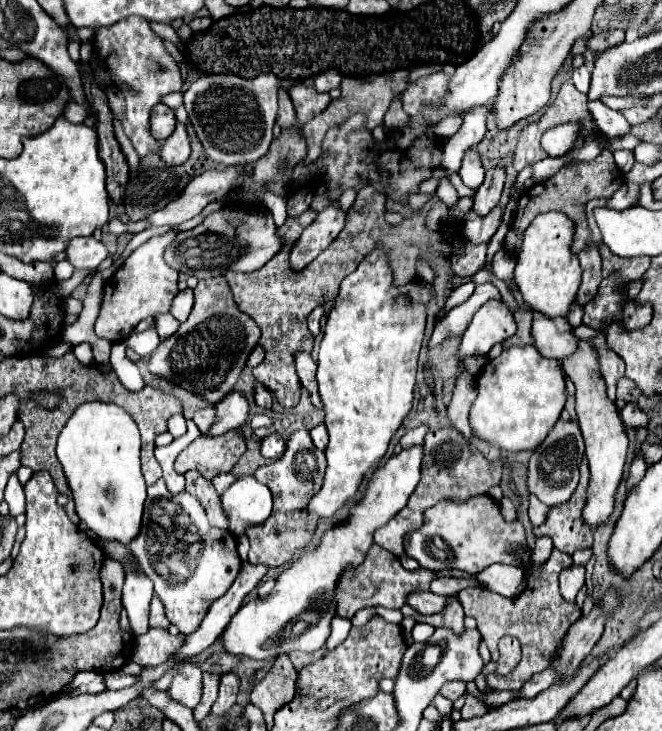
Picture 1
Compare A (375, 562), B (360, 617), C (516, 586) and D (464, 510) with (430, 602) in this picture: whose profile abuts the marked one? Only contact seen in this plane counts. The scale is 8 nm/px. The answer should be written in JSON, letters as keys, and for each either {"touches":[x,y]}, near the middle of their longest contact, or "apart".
{"A":{"touches":[415,591]},"B":"apart","C":"apart","D":"apart"}

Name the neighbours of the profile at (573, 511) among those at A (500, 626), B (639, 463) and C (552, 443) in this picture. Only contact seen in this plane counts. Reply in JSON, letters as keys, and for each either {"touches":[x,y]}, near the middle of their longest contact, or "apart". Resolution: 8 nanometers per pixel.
{"A":{"touches":[562,551]},"B":"apart","C":{"touches":[574,489]}}

